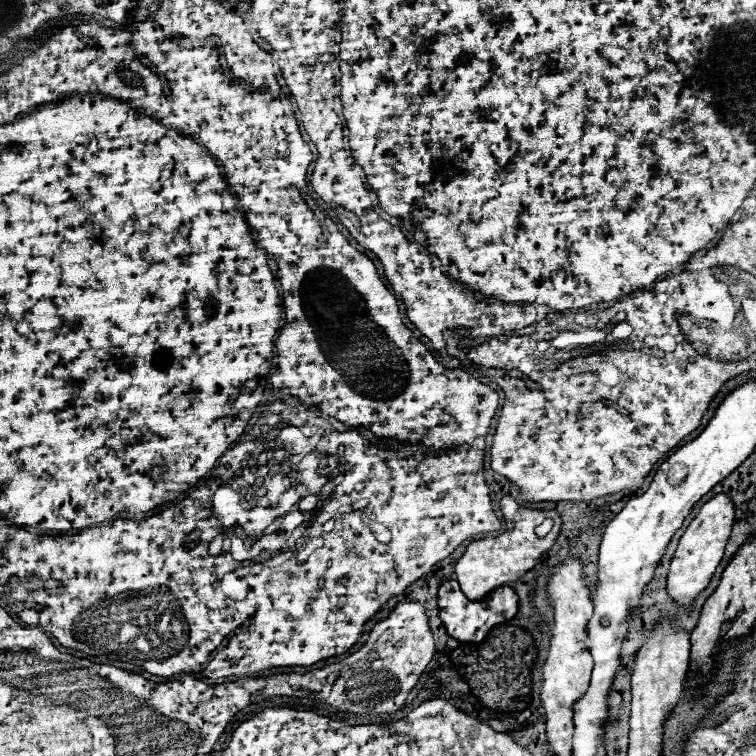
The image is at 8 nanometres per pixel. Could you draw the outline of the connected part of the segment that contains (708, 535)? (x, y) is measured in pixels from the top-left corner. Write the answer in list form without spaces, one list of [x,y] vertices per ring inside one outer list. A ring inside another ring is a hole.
[[[727,493],[713,495],[693,517],[693,521],[689,523],[689,527],[685,529],[685,533],[679,539],[679,545],[673,555],[669,575],[667,575],[667,591],[677,603],[689,607],[693,603],[693,599],[709,585],[709,579],[715,573],[715,569],[723,557],[733,521],[735,521],[735,507]]]

